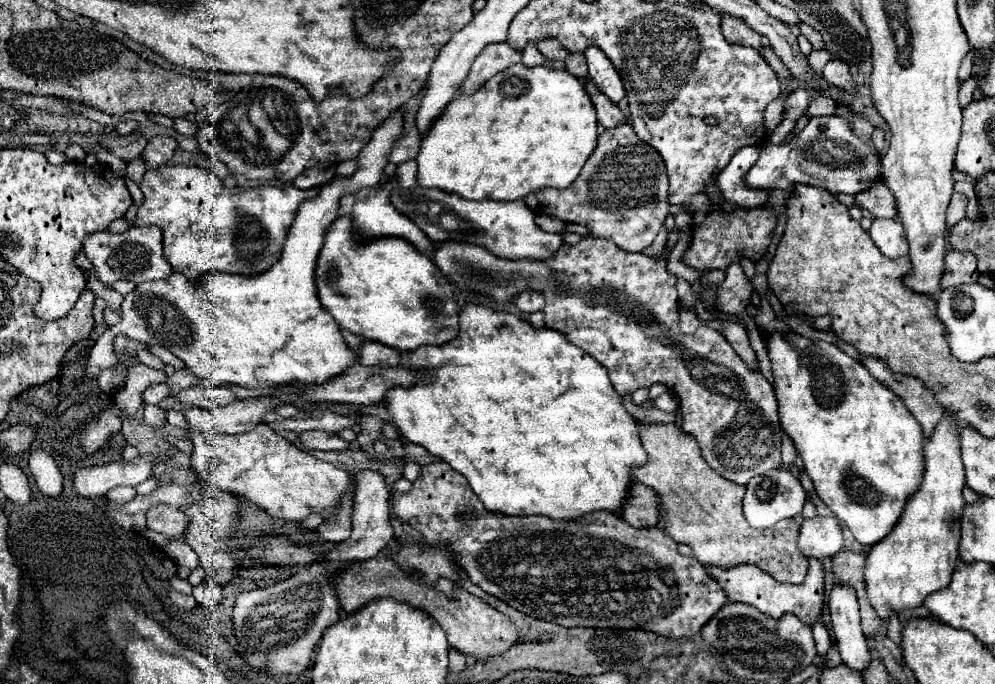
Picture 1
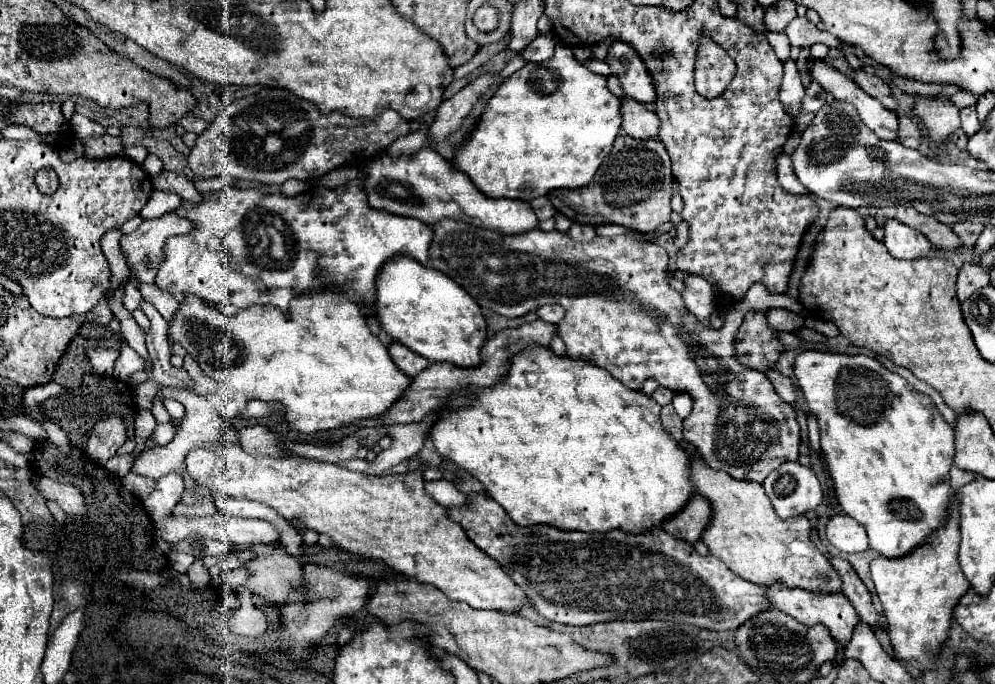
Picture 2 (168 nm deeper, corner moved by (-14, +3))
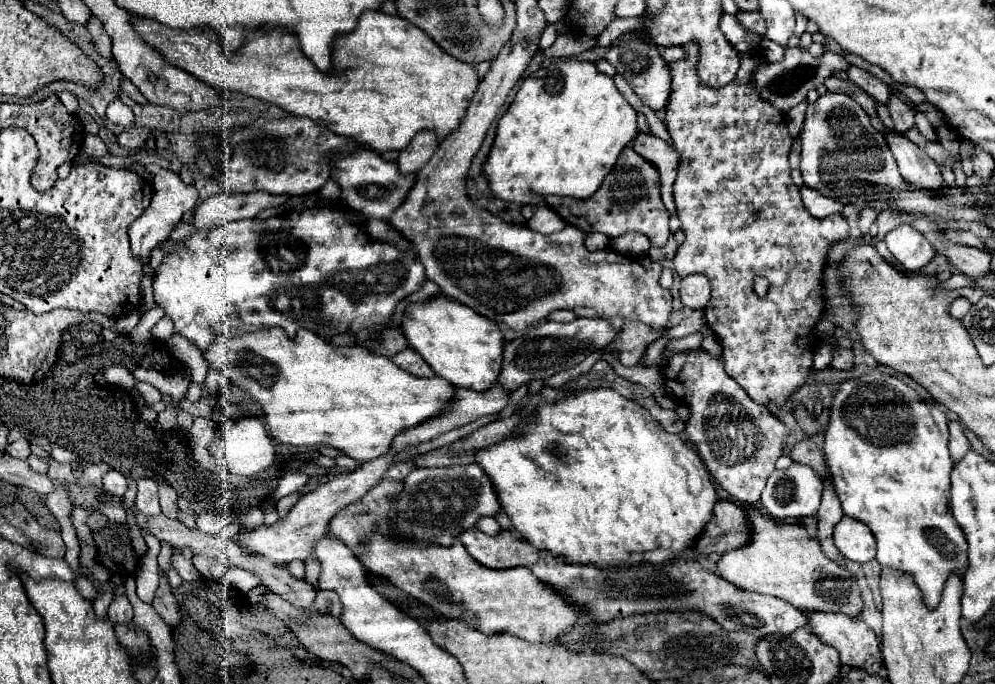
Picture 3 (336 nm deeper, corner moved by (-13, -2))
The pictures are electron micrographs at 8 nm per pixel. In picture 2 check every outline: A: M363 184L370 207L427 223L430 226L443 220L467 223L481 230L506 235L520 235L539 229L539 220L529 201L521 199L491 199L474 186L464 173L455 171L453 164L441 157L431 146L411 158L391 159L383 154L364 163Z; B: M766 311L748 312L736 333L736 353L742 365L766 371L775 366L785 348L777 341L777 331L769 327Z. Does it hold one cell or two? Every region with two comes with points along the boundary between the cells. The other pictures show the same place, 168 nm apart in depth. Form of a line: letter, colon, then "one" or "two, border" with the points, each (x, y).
A: one
B: one

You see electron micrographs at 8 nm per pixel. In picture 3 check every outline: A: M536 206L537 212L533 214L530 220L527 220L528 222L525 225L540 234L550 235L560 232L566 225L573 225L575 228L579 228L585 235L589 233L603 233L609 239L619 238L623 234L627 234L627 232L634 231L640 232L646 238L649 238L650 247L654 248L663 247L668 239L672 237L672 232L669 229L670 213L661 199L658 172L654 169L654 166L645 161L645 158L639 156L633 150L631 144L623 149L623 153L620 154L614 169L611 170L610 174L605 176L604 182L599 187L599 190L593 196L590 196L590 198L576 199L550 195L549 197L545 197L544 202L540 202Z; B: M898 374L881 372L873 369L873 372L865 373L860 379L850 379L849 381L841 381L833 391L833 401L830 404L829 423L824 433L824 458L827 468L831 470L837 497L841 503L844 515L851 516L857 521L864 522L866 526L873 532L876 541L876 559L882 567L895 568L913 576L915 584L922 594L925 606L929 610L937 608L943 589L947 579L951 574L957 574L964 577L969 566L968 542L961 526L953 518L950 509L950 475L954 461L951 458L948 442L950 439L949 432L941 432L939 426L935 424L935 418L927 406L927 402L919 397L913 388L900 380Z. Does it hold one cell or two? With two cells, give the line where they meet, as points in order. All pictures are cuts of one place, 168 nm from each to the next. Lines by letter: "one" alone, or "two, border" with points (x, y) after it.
A: two, border (544, 202), (556, 213), (566, 224)
B: one

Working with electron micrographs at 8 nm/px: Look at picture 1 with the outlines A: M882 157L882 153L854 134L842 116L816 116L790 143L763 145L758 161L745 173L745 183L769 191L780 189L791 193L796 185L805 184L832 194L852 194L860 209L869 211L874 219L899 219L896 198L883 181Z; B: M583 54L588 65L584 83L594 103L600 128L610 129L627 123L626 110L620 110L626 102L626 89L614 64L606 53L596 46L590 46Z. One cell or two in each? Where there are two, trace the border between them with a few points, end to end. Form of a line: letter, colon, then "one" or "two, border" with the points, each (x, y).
A: two, border (882, 181), (877, 180), (864, 191), (854, 195)
B: two, border (587, 78), (609, 99), (621, 104)

